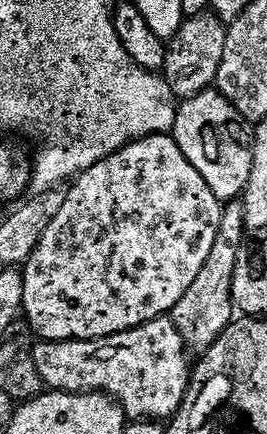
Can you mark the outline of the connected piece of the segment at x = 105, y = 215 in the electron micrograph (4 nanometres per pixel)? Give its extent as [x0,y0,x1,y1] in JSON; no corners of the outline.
[21,134,223,341]

